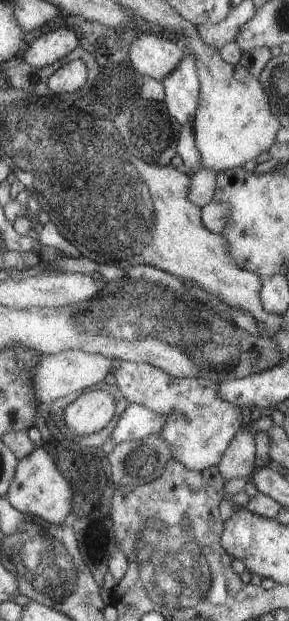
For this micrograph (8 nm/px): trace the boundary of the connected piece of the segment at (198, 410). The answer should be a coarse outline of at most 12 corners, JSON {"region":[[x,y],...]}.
{"region":[[119,359],[130,403],[160,434],[192,471],[219,465],[243,420],[218,383]]}

